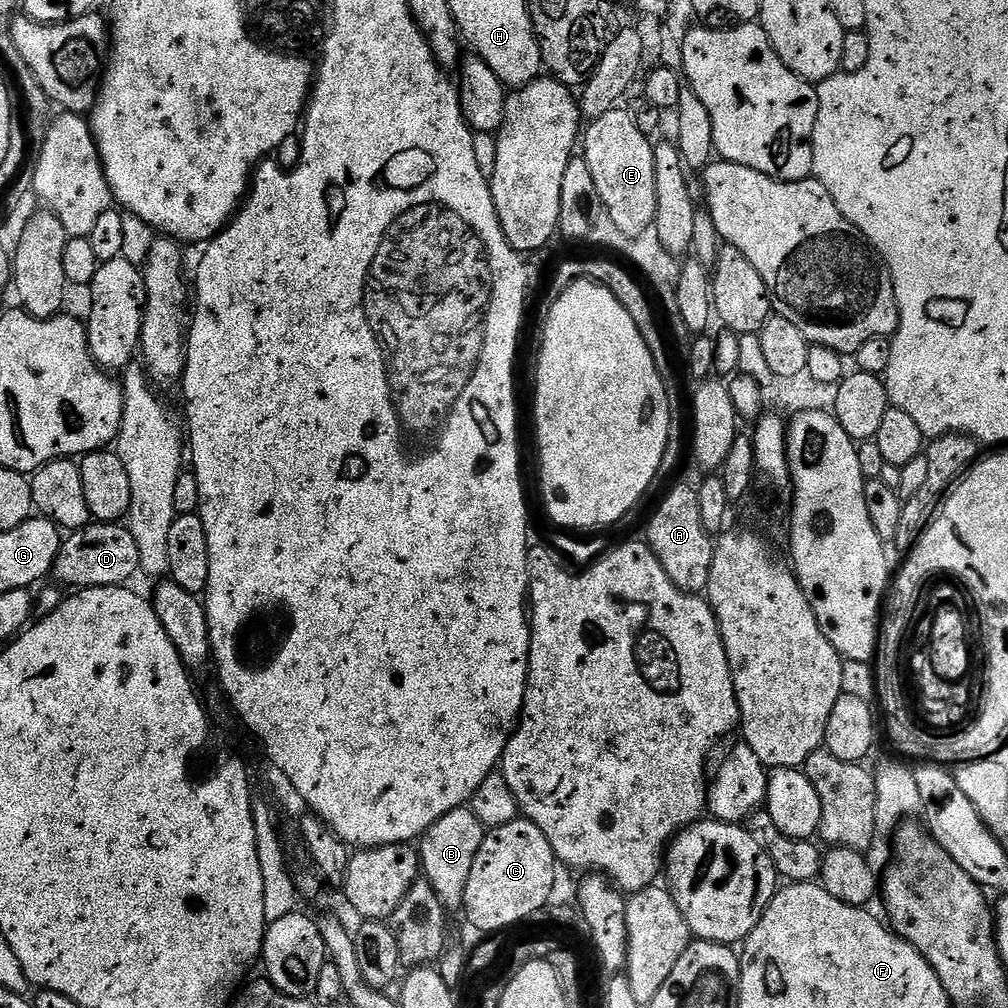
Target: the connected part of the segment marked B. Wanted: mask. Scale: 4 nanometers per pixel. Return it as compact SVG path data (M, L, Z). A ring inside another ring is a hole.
M465 806L450 810L450 814L442 814L442 818L438 818L438 822L434 822L434 826L430 826L430 830L418 841L423 879L428 881L438 902L449 914L463 909L466 882L470 882L470 870L474 867L474 858L478 858L485 831L485 826L471 807Z

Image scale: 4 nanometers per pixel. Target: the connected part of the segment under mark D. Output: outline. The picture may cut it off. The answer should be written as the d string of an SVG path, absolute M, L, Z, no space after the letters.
M89 522L85 528L75 529L72 536L63 541L60 553L56 559L54 576L57 576L64 584L69 584L69 589L81 588L115 588L129 583L132 575L140 572L140 559L138 558L138 546L134 546L134 534L120 522Z

